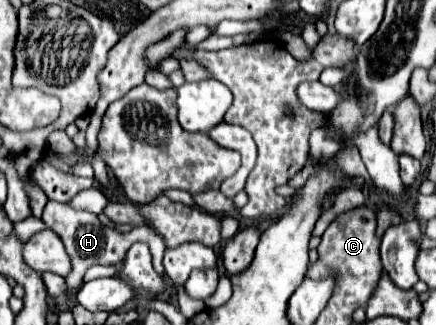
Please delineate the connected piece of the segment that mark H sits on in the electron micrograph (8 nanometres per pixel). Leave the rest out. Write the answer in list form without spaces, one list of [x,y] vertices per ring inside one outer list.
[[[48,201],[46,203],[44,213],[42,213],[42,221],[44,221],[44,225],[48,229],[52,229],[54,233],[60,235],[60,239],[62,239],[62,243],[66,247],[66,253],[68,253],[68,257],[72,261],[72,271],[66,275],[68,299],[70,301],[74,301],[76,289],[82,285],[82,277],[84,277],[84,273],[86,273],[88,267],[92,267],[92,265],[116,265],[116,263],[120,263],[126,247],[130,247],[130,243],[136,243],[136,241],[146,241],[150,245],[152,255],[156,255],[154,267],[158,267],[156,271],[162,271],[162,257],[158,257],[158,255],[166,251],[166,243],[164,243],[164,239],[154,229],[134,227],[128,233],[120,233],[114,227],[102,225],[100,219],[94,213],[76,211],[68,203],[58,203],[58,201]]]

